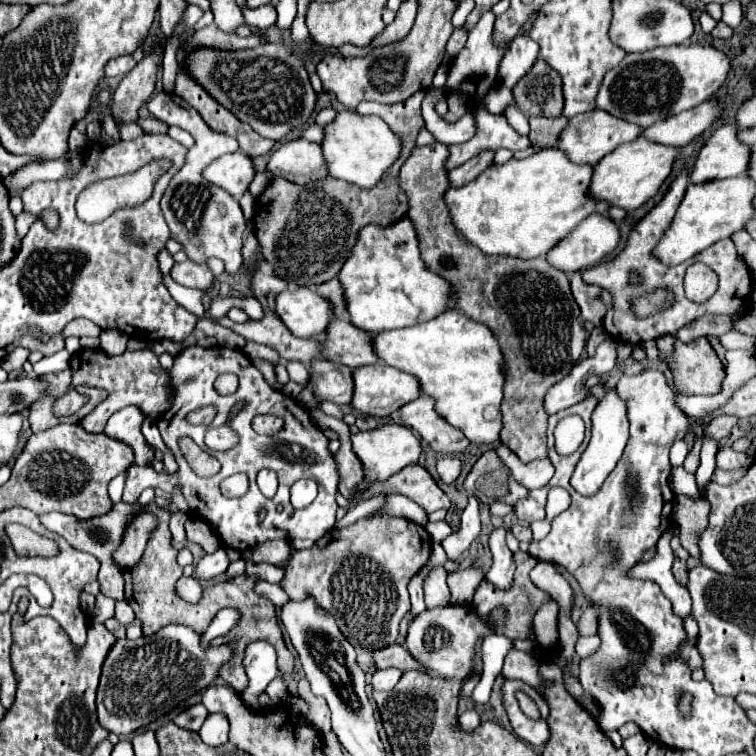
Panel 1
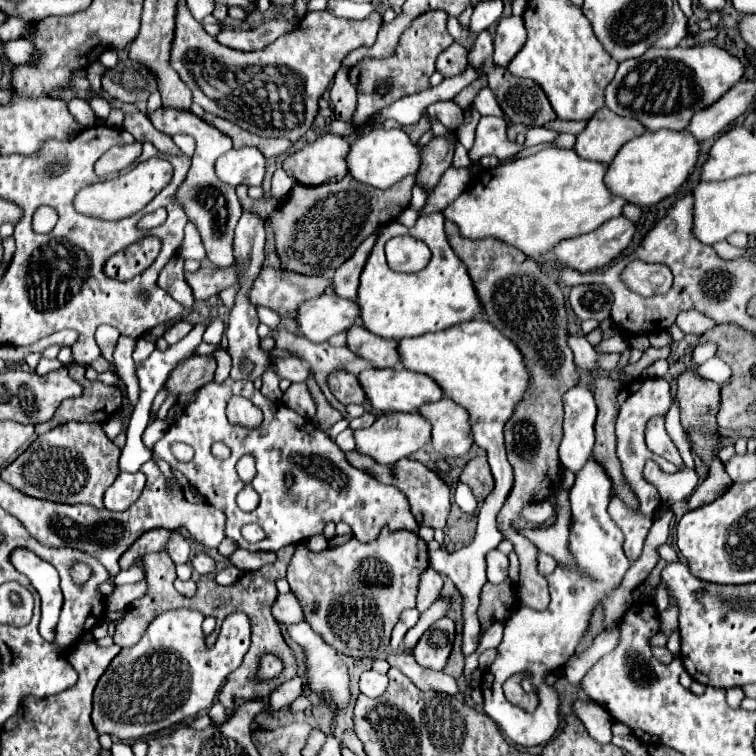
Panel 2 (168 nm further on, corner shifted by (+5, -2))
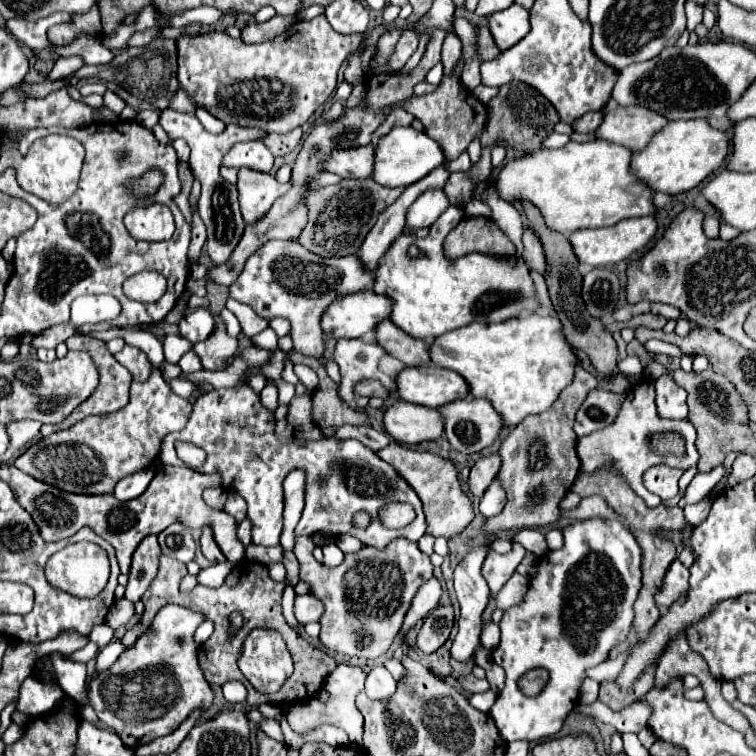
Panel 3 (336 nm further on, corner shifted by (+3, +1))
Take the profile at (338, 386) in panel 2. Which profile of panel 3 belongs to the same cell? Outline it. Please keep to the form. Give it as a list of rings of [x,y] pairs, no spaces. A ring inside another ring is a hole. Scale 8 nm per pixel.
[[[370,379],[370,381],[362,381],[358,387],[356,387],[356,395],[366,395],[366,397],[382,397],[382,399],[388,399],[390,397],[390,391],[386,387],[382,387],[380,381],[376,379]]]

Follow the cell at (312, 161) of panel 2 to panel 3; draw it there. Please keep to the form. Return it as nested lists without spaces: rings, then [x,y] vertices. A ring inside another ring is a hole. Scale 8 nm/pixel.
[[[366,145],[358,149],[332,151],[324,169],[338,173],[344,179],[368,179],[374,175],[374,149],[374,145]]]

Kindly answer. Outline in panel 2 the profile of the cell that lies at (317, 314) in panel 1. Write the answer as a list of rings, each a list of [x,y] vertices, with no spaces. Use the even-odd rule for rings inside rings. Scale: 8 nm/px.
[[[322,294],[296,308],[296,324],[302,336],[312,342],[326,342],[330,336],[346,332],[358,318],[358,306],[336,294]]]

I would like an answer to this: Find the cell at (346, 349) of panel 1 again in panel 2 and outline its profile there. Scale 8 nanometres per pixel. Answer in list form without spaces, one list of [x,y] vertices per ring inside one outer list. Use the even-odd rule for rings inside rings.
[[[360,324],[348,328],[346,346],[352,348],[356,356],[372,362],[372,366],[376,368],[392,368],[394,364],[398,364],[396,340],[374,336],[372,332],[364,330]]]

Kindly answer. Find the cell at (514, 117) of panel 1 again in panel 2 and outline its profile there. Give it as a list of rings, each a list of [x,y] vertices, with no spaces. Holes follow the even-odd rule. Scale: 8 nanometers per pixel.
[[[490,88],[480,90],[480,94],[478,94],[476,100],[474,100],[474,106],[478,108],[478,112],[480,112],[482,116],[498,116],[498,118],[504,118],[504,120],[506,120],[506,114],[502,112],[502,108],[500,108],[500,104],[496,102],[496,96],[494,96],[494,92],[492,92]]]

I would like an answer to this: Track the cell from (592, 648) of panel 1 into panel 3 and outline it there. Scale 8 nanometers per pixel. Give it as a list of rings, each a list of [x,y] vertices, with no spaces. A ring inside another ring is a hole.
[[[584,679],[580,689],[580,701],[590,703],[590,701],[596,701],[596,697],[598,697],[598,683],[592,679]]]

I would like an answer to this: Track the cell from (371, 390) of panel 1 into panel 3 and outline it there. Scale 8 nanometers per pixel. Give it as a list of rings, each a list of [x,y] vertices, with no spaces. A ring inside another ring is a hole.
[[[438,365],[408,367],[396,377],[396,383],[400,399],[426,407],[442,407],[468,395],[466,379]]]

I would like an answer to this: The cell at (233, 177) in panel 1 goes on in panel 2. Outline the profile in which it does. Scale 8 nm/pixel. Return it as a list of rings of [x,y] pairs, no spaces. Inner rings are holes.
[[[256,148],[230,150],[216,160],[216,176],[230,186],[260,186],[264,178],[264,156]]]

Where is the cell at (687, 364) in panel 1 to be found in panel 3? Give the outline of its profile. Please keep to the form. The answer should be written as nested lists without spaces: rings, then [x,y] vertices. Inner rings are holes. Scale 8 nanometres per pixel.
[[[712,369],[702,373],[686,373],[686,371],[674,371],[674,381],[688,391],[688,419],[694,423],[698,437],[696,437],[696,449],[700,451],[700,463],[698,471],[706,473],[718,467],[724,457],[730,451],[742,453],[742,423],[748,423],[746,403],[742,401],[742,395],[734,391],[734,385],[724,377],[714,373]]]

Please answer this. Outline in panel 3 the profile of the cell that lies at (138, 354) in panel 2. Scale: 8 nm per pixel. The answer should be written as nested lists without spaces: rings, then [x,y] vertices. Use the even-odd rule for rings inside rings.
[[[154,369],[148,381],[132,383],[130,401],[118,413],[86,417],[70,429],[40,439],[16,459],[16,467],[68,493],[112,493],[120,479],[148,469],[156,461],[162,439],[186,427],[190,409],[192,405],[178,397]]]

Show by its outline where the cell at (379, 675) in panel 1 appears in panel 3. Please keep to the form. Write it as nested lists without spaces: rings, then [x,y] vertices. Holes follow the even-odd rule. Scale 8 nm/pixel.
[[[374,667],[366,677],[366,695],[370,699],[390,699],[396,689],[396,679],[386,667]]]

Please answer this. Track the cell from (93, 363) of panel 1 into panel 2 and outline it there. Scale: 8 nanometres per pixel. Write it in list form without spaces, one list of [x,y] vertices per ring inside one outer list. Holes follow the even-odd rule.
[[[190,356],[170,372],[164,388],[176,396],[192,394],[202,384],[214,378],[214,370],[216,370],[214,356]]]

